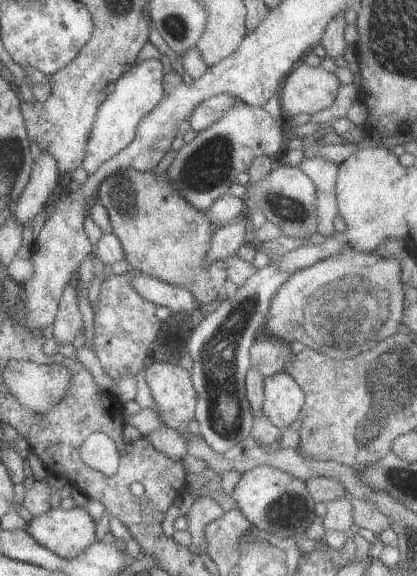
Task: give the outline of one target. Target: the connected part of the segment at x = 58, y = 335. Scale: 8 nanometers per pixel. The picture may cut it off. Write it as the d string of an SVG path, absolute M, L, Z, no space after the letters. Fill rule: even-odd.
M74 276L63 288L54 316L52 338L56 345L71 344L82 331L81 315L76 305L77 277Z

